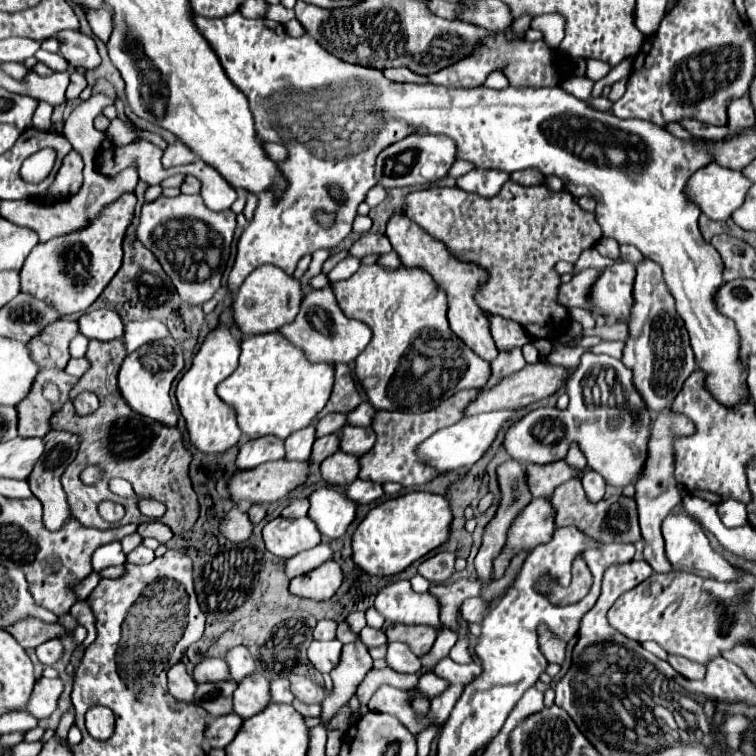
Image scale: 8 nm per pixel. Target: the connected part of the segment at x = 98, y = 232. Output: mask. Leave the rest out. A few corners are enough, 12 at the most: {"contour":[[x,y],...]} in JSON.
{"contour":[[135,195],[35,245],[21,291],[85,311],[121,267]]}

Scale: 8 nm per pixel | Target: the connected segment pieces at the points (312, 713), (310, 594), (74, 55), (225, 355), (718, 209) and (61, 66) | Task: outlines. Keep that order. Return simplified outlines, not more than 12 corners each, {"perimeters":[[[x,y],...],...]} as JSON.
{"perimeters":[[[295,699],[295,707],[305,717],[319,717],[321,705],[307,705]],[[329,561],[291,579],[299,597],[325,601],[343,583],[341,567]],[[61,31],[61,55],[73,65],[101,63],[95,41],[81,31]],[[219,323],[181,377],[191,443],[223,453],[241,439],[217,385],[237,367],[241,339]],[[709,163],[687,193],[709,219],[729,219],[753,183],[743,171]],[[39,49],[35,57],[55,72],[67,71],[59,53]]]}

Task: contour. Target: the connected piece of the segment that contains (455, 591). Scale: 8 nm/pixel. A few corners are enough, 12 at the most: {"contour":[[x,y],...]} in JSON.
{"contour":[[479,579],[431,585],[441,625],[457,633],[463,601],[481,597]]}

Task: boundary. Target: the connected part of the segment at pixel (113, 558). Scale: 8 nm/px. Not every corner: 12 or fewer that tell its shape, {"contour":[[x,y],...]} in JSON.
{"contour":[[119,541],[93,553],[93,569],[123,565],[127,555]]}

